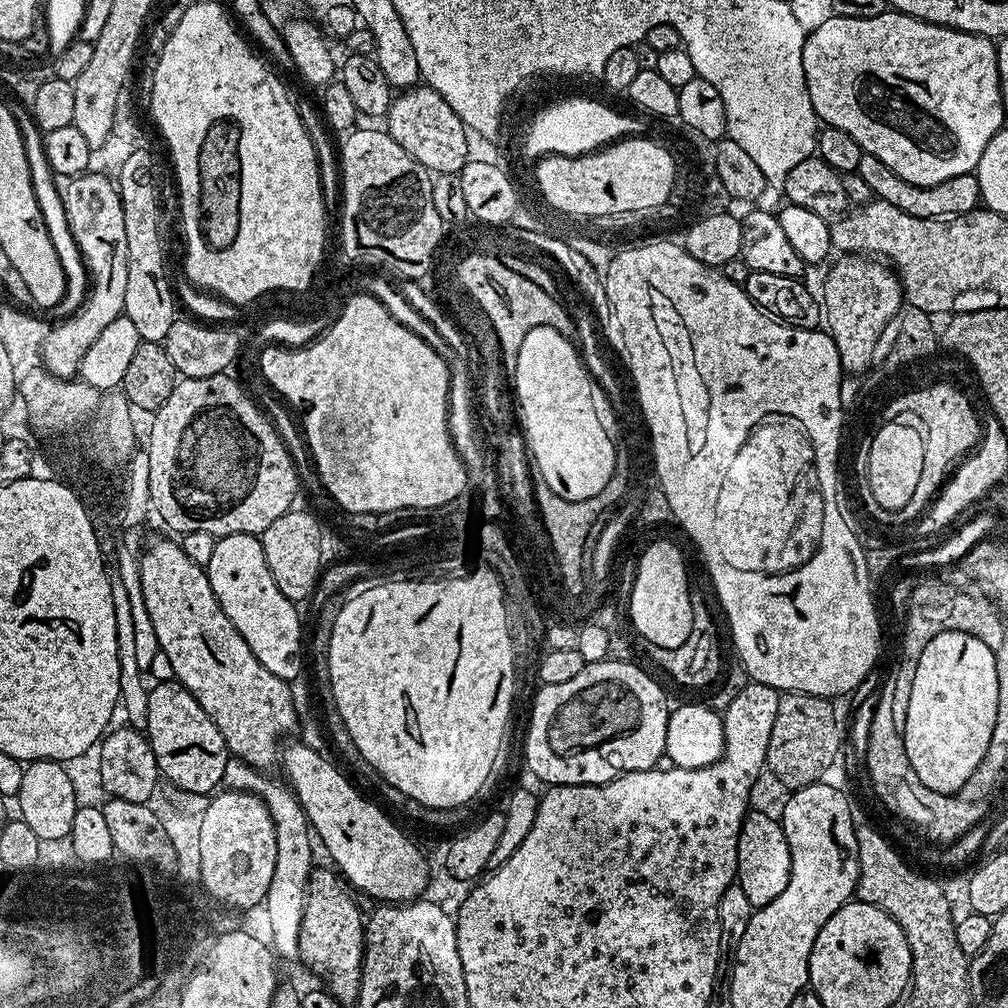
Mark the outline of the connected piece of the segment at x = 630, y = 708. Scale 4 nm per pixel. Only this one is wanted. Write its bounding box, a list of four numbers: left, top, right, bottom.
[524,660,670,785]

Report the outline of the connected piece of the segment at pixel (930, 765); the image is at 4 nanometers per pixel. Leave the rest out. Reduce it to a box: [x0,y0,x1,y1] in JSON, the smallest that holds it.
[902,632,998,794]

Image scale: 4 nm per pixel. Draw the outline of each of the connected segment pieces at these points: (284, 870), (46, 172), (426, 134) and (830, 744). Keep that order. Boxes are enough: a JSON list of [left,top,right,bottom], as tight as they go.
[[221,758,314,957],[14,106,90,322],[386,86,468,174],[767,692,842,790]]

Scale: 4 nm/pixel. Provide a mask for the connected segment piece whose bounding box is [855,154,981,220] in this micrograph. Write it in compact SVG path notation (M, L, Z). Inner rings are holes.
M867 154L858 162L855 172L862 177L867 186L870 186L875 199L890 202L890 206L898 206L898 210L903 210L905 214L910 214L914 218L943 220L953 216L964 216L968 212L977 211L981 203L978 178L971 172L958 174L958 178L946 178L946 182L938 182L934 186L914 186L898 178L898 174L894 174L894 170L886 166L886 162L878 162L878 158Z

